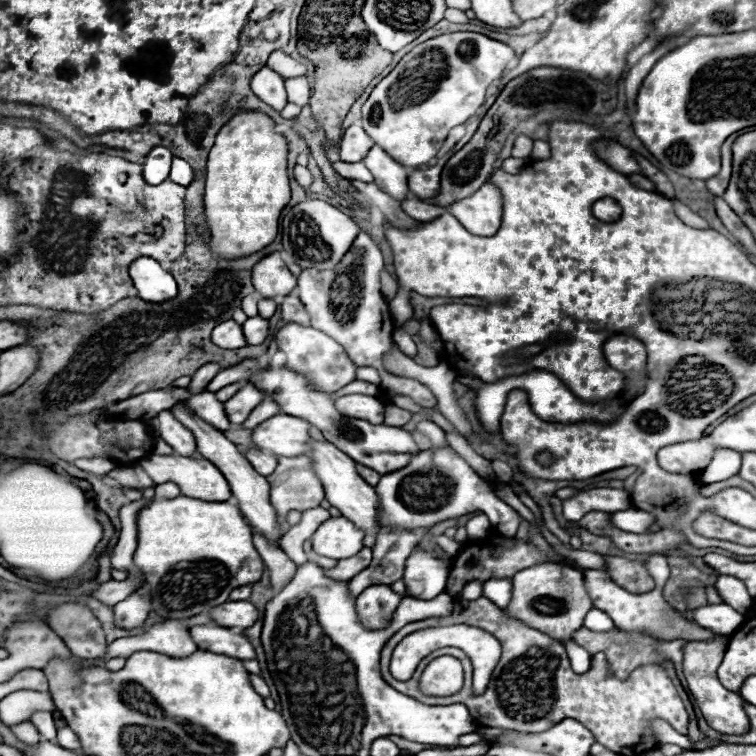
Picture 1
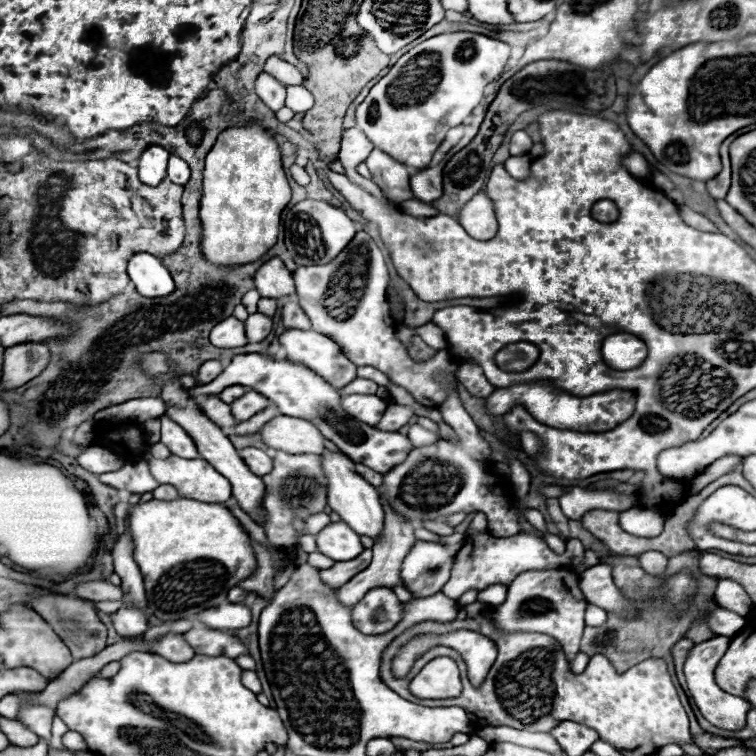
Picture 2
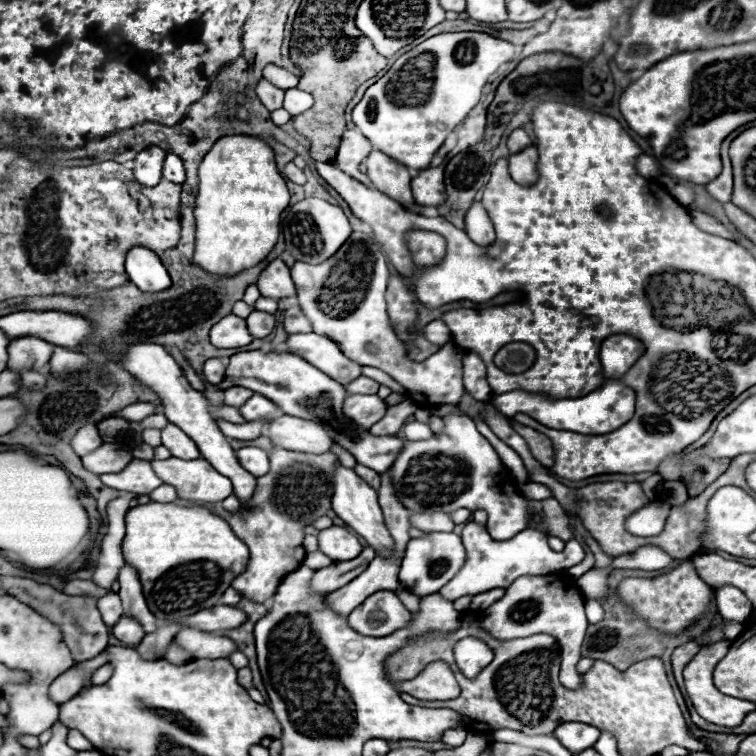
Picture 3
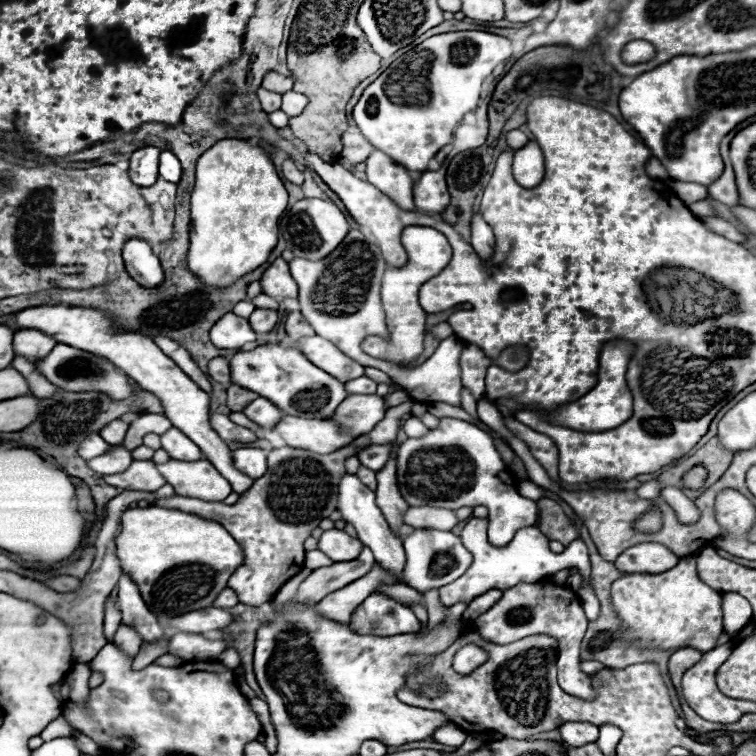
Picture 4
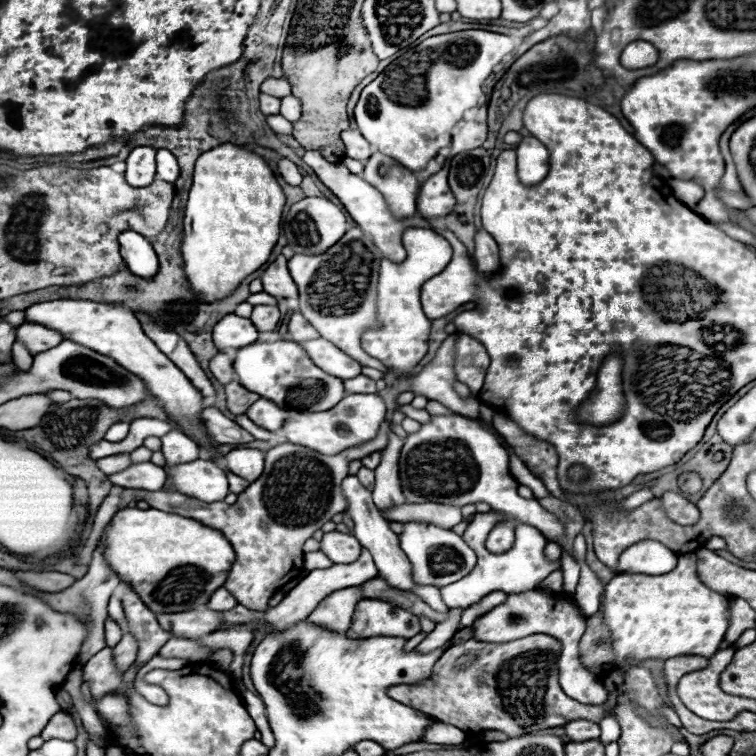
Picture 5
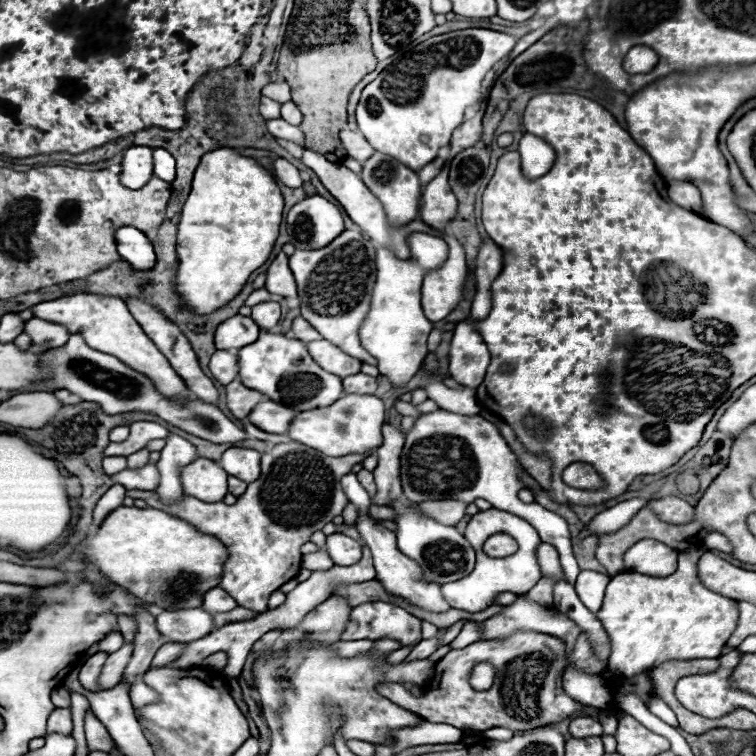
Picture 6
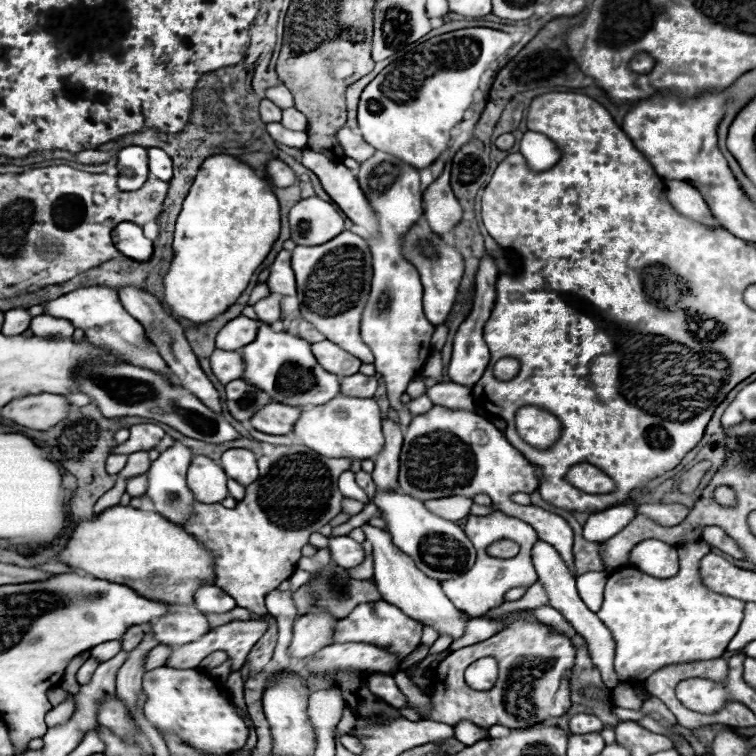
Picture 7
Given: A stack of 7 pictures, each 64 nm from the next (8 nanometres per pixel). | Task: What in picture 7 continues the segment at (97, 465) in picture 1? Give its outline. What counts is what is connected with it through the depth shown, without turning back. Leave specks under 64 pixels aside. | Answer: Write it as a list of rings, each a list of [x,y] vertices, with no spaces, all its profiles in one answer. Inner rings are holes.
[[[110,454],[106,460],[106,472],[110,474],[118,474],[124,466],[126,466],[126,454]]]

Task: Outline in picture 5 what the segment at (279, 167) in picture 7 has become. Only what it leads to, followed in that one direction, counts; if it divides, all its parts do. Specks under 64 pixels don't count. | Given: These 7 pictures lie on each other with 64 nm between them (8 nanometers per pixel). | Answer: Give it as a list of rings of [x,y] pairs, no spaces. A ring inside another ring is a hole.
[[[282,158],[278,162],[278,170],[280,170],[280,176],[292,184],[292,186],[300,186],[302,184],[302,174],[298,172],[298,166],[294,162],[290,162],[288,158]]]

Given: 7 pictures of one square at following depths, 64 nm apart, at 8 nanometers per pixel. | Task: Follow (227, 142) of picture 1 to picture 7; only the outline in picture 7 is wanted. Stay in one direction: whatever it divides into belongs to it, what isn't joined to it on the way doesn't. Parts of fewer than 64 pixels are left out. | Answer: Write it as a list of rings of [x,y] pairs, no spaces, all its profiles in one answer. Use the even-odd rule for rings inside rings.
[[[214,154],[214,156],[208,156],[206,162],[202,162],[202,166],[200,166],[200,170],[198,170],[198,174],[196,174],[196,180],[194,180],[194,184],[192,184],[192,188],[190,188],[190,192],[188,192],[184,204],[182,204],[182,212],[180,212],[180,216],[178,216],[178,220],[176,220],[176,232],[174,232],[174,260],[172,260],[170,272],[168,272],[166,278],[164,278],[164,298],[166,298],[168,306],[170,306],[170,310],[174,312],[174,316],[188,318],[190,322],[196,322],[196,324],[198,324],[198,322],[208,322],[208,320],[212,320],[214,316],[226,312],[226,308],[230,308],[230,306],[238,300],[238,296],[246,290],[246,286],[248,286],[248,282],[250,282],[250,278],[252,278],[252,274],[254,274],[254,270],[256,270],[256,268],[266,260],[266,256],[270,254],[270,248],[272,248],[272,244],[276,242],[278,232],[280,232],[280,202],[278,202],[278,198],[276,198],[276,194],[274,194],[272,184],[270,184],[264,176],[260,176],[252,166],[248,166],[246,162],[238,160],[236,156],[230,156],[230,154]]]

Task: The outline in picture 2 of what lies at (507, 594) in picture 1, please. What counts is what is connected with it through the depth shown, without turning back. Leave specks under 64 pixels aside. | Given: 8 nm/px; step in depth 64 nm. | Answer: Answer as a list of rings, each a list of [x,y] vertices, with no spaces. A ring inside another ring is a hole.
[[[490,584],[482,592],[478,592],[478,600],[498,606],[502,600],[506,600],[506,592],[508,592],[508,588],[504,584]]]

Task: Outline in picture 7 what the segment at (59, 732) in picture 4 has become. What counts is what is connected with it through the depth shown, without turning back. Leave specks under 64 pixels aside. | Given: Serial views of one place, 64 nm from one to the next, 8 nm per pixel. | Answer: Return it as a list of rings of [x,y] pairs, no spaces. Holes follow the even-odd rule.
[[[70,694],[66,702],[62,702],[60,706],[54,706],[48,714],[46,714],[46,724],[48,728],[56,728],[56,726],[62,726],[70,720],[70,716],[74,714],[74,696]]]

